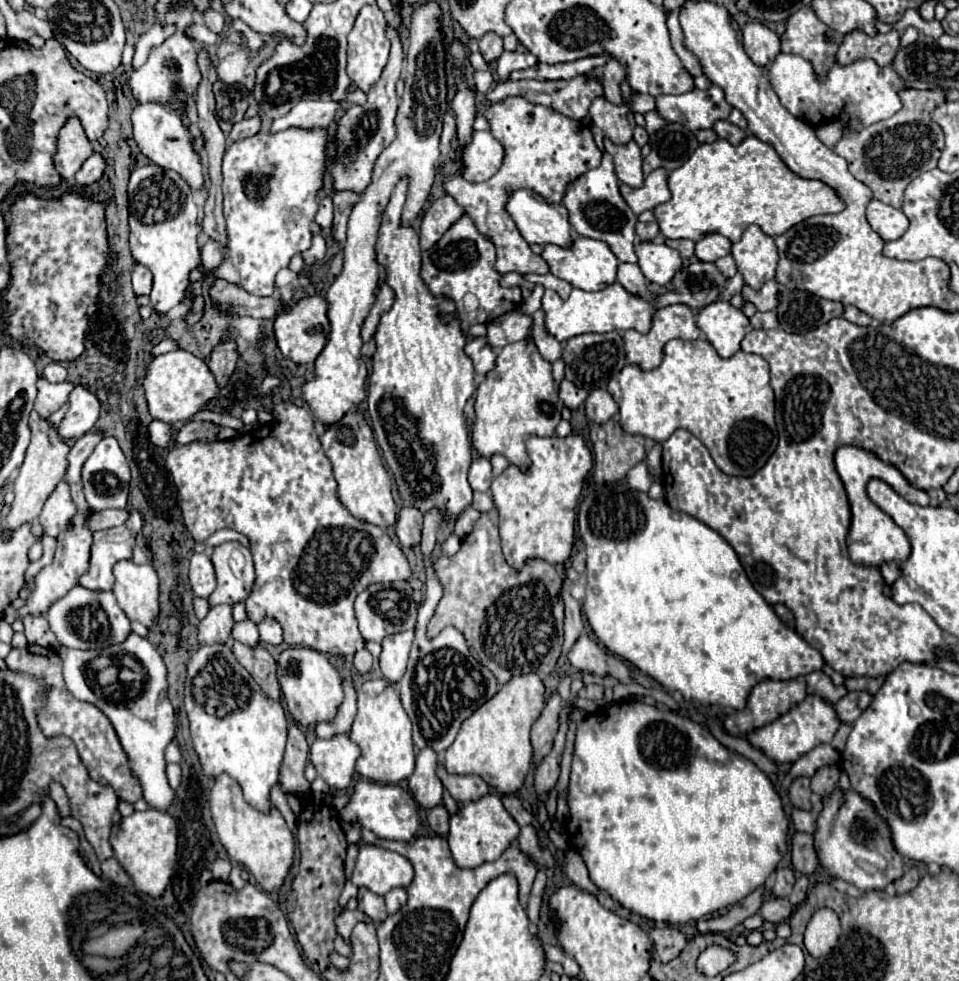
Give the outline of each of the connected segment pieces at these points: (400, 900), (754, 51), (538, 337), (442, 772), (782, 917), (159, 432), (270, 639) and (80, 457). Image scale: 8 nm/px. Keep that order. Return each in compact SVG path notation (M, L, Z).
M397 887L397 889L391 889L387 895L385 895L385 903L387 903L387 913L393 915L403 903L407 901L407 891L403 887Z
M749 21L743 27L743 47L749 59L759 67L769 67L781 51L777 33L755 21Z
M537 309L533 313L533 327L531 327L531 337L539 349L539 353L547 359L547 361L555 361L561 357L561 343L557 339L551 339L551 335L547 335L547 331L543 331L543 309Z
M439 763L439 767L437 767L437 775L443 781L443 787L451 793L451 797L461 803L475 801L489 793L489 785L485 783L485 779L481 779L477 775L451 775L443 767L443 763Z
M767 899L761 907L761 917L769 923L787 921L793 913L793 905L787 899Z
M153 421L147 431L149 431L149 437L151 437L153 445L157 445L157 447L171 447L171 445L175 445L175 433L173 433L173 427L169 423Z
M267 617L267 619L263 619L263 621L259 623L259 635L261 635L261 641L263 641L263 643L279 645L279 643L283 641L281 633L283 633L283 631L281 631L279 623L277 623L275 619L271 619L271 617Z
M89 431L85 433L83 437L79 437L75 441L75 445L71 447L69 451L69 469L67 469L67 475L73 475L73 473L81 473L81 467L85 463L85 459L91 455L91 451L95 449L95 445L105 437L103 431Z

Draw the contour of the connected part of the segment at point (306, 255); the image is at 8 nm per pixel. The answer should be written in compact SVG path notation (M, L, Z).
M315 235L311 249L303 251L303 259L307 265L311 265L311 261L321 261L323 257L325 257L325 241L321 235Z

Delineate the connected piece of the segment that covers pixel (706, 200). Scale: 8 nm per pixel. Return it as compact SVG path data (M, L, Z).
M747 135L739 145L731 145L725 139L701 145L679 169L669 175L669 189L673 197L667 203L655 207L659 229L669 239L699 241L699 237L707 233L721 233L723 237L735 243L741 239L741 233L753 223L759 225L767 235L777 237L793 225L801 223L803 219L809 219L813 215L841 213L845 209L845 203L839 199L833 187L817 179L799 177L781 161L781 157L771 145L759 141L755 135Z

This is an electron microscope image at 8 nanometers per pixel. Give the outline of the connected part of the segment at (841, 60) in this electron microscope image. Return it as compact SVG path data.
M861 31L847 33L839 51L837 51L837 63L839 65L851 65L859 59L873 59L879 63L879 67L889 65L899 49L899 33L879 33L875 37L867 37Z

